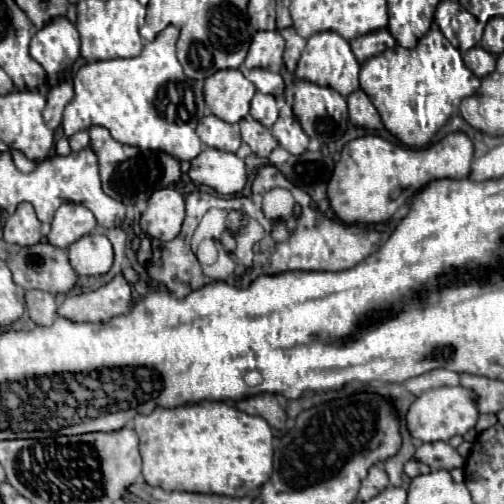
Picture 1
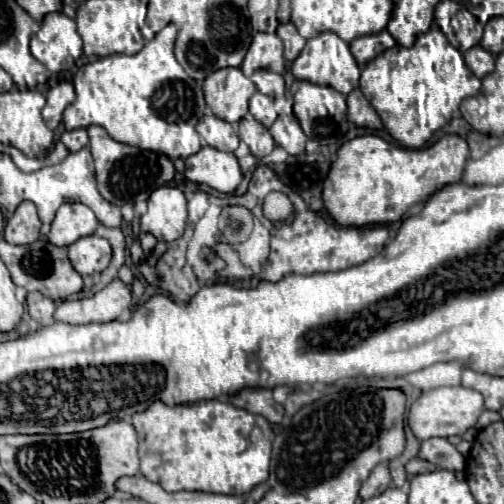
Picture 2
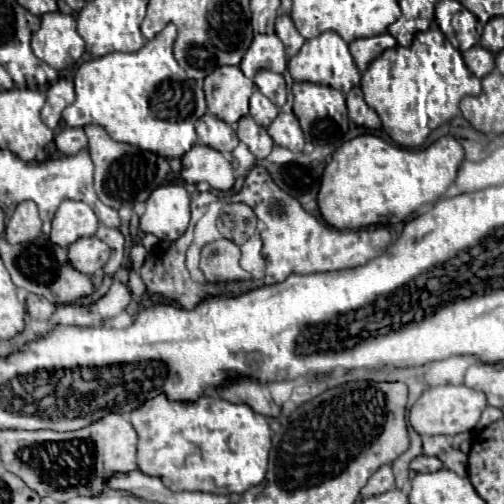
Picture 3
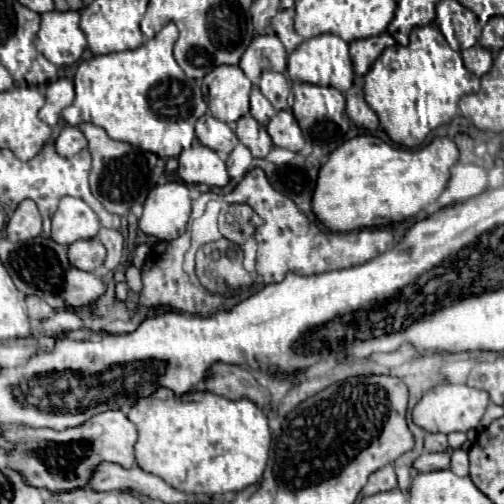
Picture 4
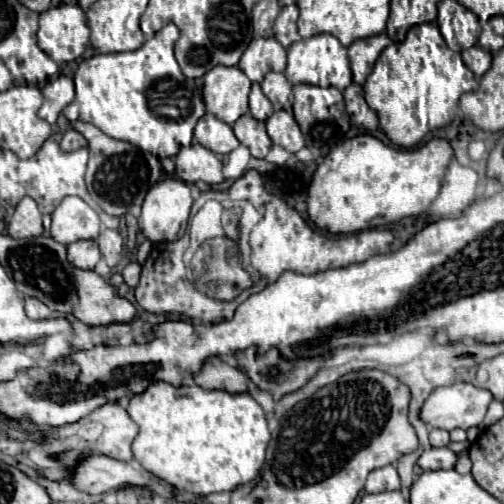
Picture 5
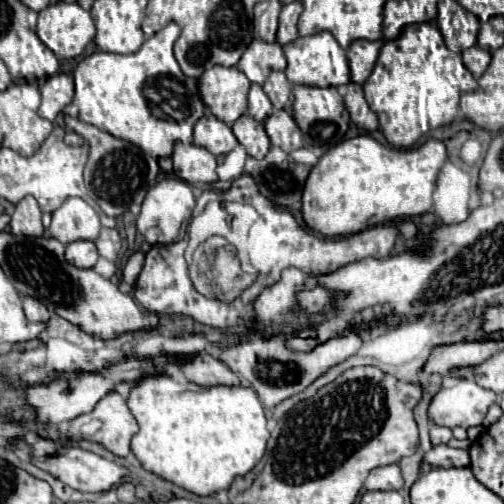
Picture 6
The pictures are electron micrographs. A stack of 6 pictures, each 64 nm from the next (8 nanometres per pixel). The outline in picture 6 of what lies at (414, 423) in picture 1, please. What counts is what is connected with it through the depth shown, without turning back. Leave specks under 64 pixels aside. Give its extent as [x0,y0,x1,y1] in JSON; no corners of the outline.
[428,378,498,428]

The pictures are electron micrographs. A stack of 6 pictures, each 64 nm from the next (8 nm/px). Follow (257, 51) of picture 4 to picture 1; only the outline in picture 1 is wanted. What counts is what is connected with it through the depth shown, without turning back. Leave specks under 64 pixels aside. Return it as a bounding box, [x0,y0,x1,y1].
[244,30,284,72]

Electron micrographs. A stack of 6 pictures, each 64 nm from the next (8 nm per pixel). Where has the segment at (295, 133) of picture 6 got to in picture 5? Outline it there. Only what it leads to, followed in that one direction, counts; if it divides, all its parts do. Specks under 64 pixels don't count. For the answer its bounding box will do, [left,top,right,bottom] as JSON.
[266,110,304,154]

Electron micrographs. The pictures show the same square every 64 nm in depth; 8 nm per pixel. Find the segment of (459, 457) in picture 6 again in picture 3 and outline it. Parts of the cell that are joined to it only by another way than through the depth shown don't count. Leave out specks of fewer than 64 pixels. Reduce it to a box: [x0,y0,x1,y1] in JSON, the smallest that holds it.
[410,456,442,472]

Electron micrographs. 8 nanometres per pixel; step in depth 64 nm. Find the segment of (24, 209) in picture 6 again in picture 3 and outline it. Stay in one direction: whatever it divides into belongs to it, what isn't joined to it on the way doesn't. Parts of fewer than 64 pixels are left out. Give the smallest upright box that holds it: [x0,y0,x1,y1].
[4,200,42,244]

